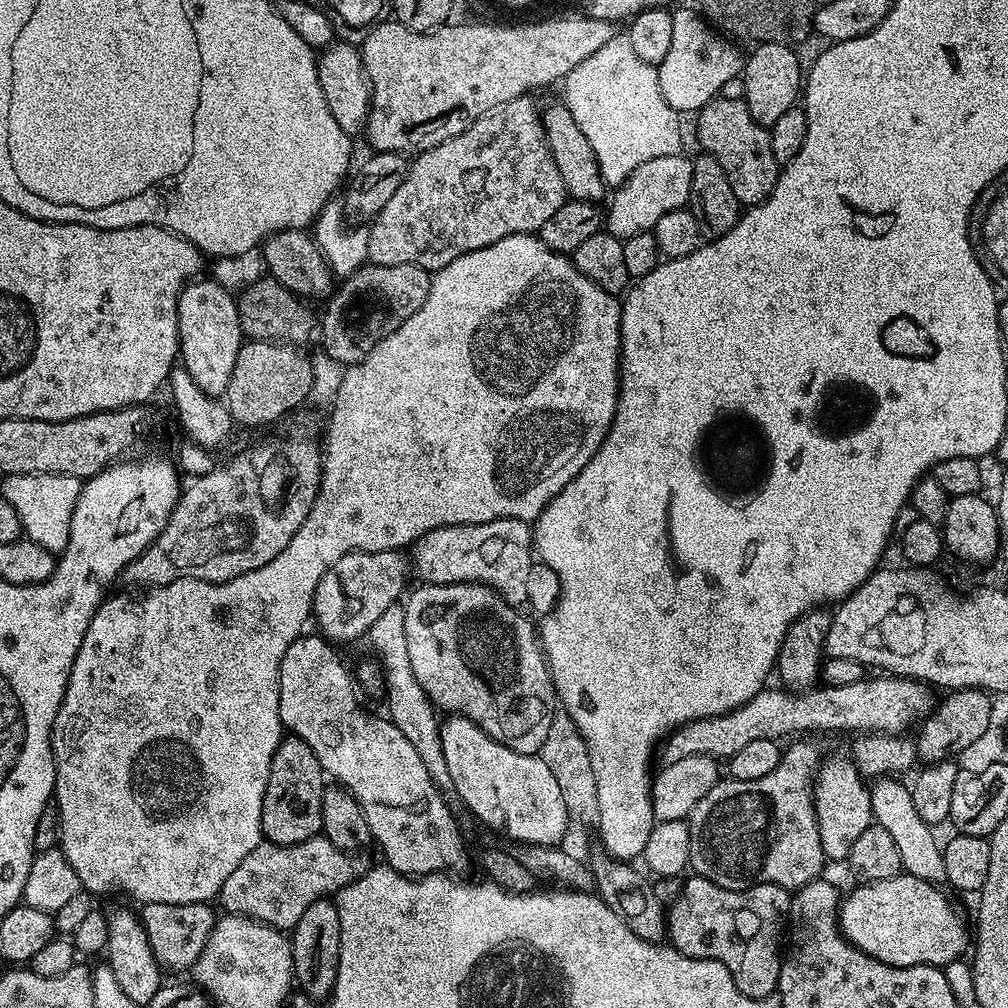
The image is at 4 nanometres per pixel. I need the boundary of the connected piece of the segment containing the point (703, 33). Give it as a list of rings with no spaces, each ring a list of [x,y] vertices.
[[[692,7],[693,9],[678,8],[672,12],[674,30],[670,33],[670,50],[666,53],[666,58],[662,58],[658,71],[660,73],[662,94],[669,106],[681,113],[689,112],[689,114],[692,114],[703,108],[712,99],[719,97],[730,78],[743,73],[746,56],[743,51],[740,53],[736,49],[739,47],[731,39],[725,38],[713,25],[709,24],[695,7]]]

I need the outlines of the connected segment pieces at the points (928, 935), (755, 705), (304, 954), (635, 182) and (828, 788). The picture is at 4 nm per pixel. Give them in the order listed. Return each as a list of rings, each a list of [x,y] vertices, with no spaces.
[[[901,874],[889,880],[870,880],[859,885],[839,905],[839,930],[845,940],[868,956],[881,960],[883,964],[905,968],[919,964],[945,966],[959,960],[965,954],[964,947],[970,944],[970,928],[964,925],[960,912],[948,901],[943,887],[931,884],[917,876]]]
[[[876,674],[873,680],[865,678],[846,686],[817,686],[806,692],[772,687],[765,687],[763,692],[733,712],[711,716],[708,720],[695,720],[675,729],[663,745],[663,759],[673,764],[684,756],[730,758],[749,742],[779,741],[780,736],[828,732],[831,728],[851,734],[900,734],[912,723],[923,721],[934,707],[934,699],[928,693],[931,691],[921,681],[891,674]]]
[[[325,898],[306,906],[306,914],[298,918],[295,928],[291,929],[290,939],[292,970],[299,991],[317,1002],[327,1001],[338,978],[338,958],[340,957],[340,923],[335,903]]]
[[[681,154],[679,156],[667,156],[666,158],[650,158],[650,162],[642,162],[642,166],[638,166],[638,170],[634,170],[626,179],[618,185],[615,189],[616,192],[612,196],[612,205],[609,206],[608,212],[606,208],[606,228],[607,231],[611,232],[612,235],[621,238],[627,238],[638,234],[639,232],[651,232],[652,227],[658,222],[658,218],[662,218],[662,214],[670,214],[670,210],[678,210],[679,208],[685,207],[688,204],[690,198],[690,186],[692,185],[692,165],[691,159],[687,160],[687,155]]]
[[[836,756],[833,760],[827,760],[825,759],[815,769],[812,786],[812,801],[816,811],[816,821],[818,822],[818,838],[822,838],[825,861],[840,860],[840,862],[844,862],[847,861],[854,842],[858,842],[862,830],[866,830],[874,822],[872,818],[872,794],[865,777],[851,759],[843,760],[842,757]]]

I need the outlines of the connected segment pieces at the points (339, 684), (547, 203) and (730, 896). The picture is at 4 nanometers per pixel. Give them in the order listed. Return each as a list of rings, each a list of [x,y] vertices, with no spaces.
[[[301,634],[292,643],[290,650],[286,650],[286,658],[282,658],[278,686],[280,721],[291,735],[304,740],[306,746],[314,750],[325,773],[337,785],[347,788],[349,794],[357,800],[369,824],[371,839],[376,844],[380,843],[385,856],[383,859],[389,868],[413,878],[448,870],[451,864],[459,862],[464,844],[460,841],[460,828],[452,817],[455,816],[453,809],[448,807],[447,800],[441,796],[440,789],[430,778],[426,766],[422,766],[418,750],[414,750],[414,746],[406,742],[406,734],[402,734],[402,730],[398,730],[398,726],[394,726],[391,720],[383,715],[371,716],[364,712],[356,697],[358,688],[353,673],[347,672],[343,662],[336,657],[337,649],[319,634],[308,635]]]
[[[522,95],[510,102],[506,102],[502,106],[498,106],[494,110],[490,110],[486,114],[482,114],[473,124],[466,126],[466,130],[462,130],[462,134],[451,136],[449,140],[444,140],[433,148],[425,148],[409,163],[408,177],[402,182],[402,186],[398,186],[397,192],[390,197],[390,202],[386,202],[386,206],[382,206],[382,210],[375,220],[371,221],[368,228],[368,260],[371,263],[381,264],[382,266],[416,264],[420,268],[428,269],[429,273],[434,273],[442,266],[454,262],[454,258],[458,258],[470,250],[478,250],[482,246],[490,246],[494,242],[514,234],[526,236],[539,233],[542,222],[547,222],[557,212],[558,206],[564,204],[566,193],[562,182],[562,174],[558,174],[558,166],[550,154],[550,146],[544,133],[544,121],[541,113],[538,108],[536,112],[535,106],[528,99],[527,95]]]
[[[692,874],[689,877],[684,880],[684,892],[678,894],[678,898],[666,912],[666,936],[671,947],[699,960],[722,962],[722,966],[726,966],[726,970],[730,970],[738,990],[742,990],[742,994],[746,994],[752,1000],[761,1000],[773,995],[780,987],[782,963],[780,935],[782,937],[785,935],[786,913],[792,904],[789,889],[777,884],[756,884],[753,888],[730,890],[710,882],[704,876]]]

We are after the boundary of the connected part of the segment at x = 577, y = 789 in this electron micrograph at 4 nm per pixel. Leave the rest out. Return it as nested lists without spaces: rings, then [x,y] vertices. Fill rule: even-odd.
[[[550,728],[538,755],[549,767],[554,778],[557,779],[562,800],[566,804],[569,820],[567,832],[563,835],[558,847],[562,849],[564,854],[570,855],[573,859],[587,863],[592,856],[588,830],[592,829],[593,831],[599,827],[600,815],[598,814],[598,794],[593,768],[590,766],[584,740],[580,736],[577,736],[576,742],[566,742],[566,738],[556,740],[556,738],[552,738],[552,729]]]

